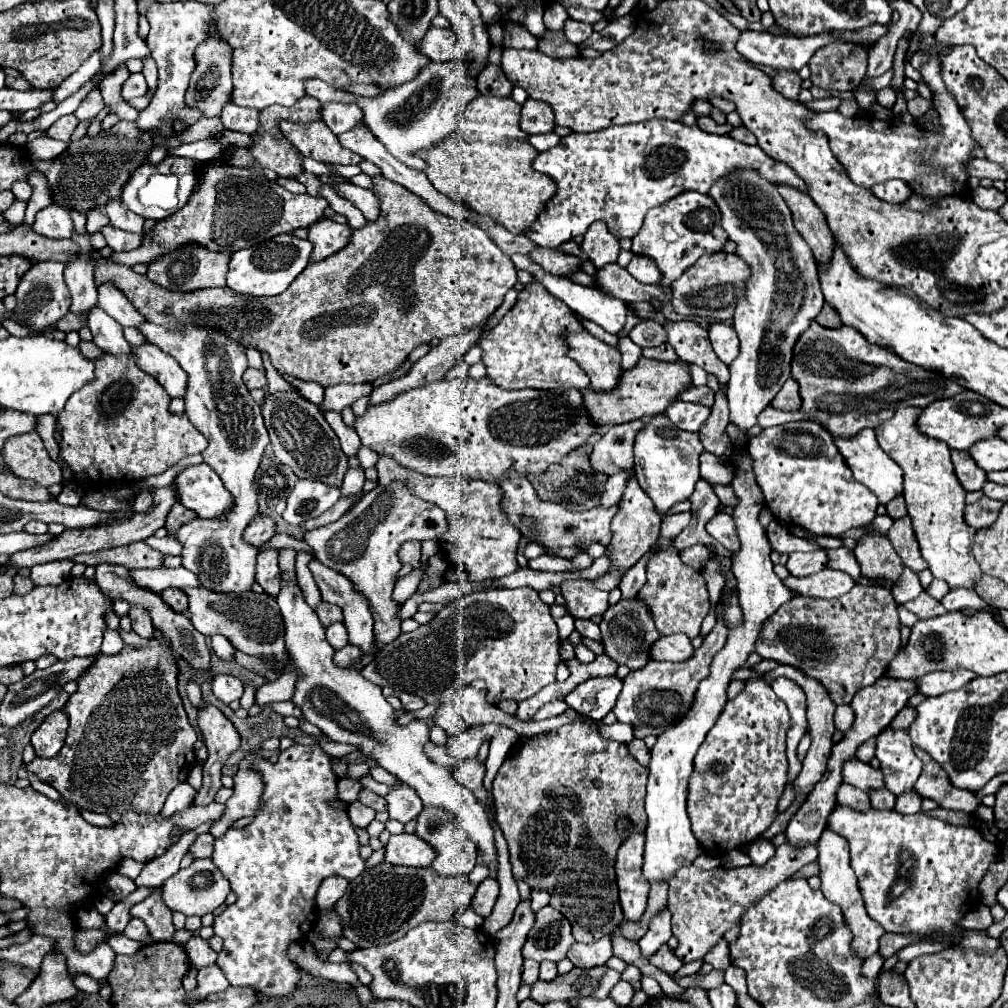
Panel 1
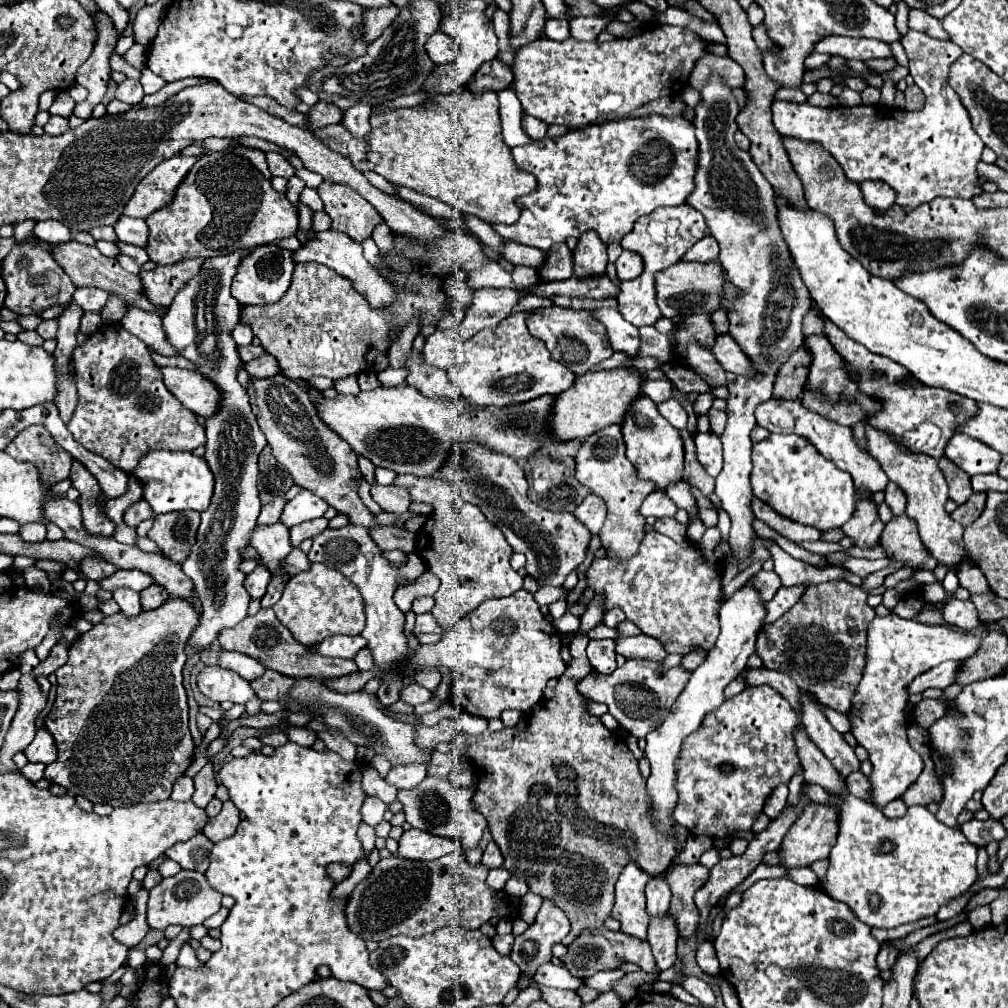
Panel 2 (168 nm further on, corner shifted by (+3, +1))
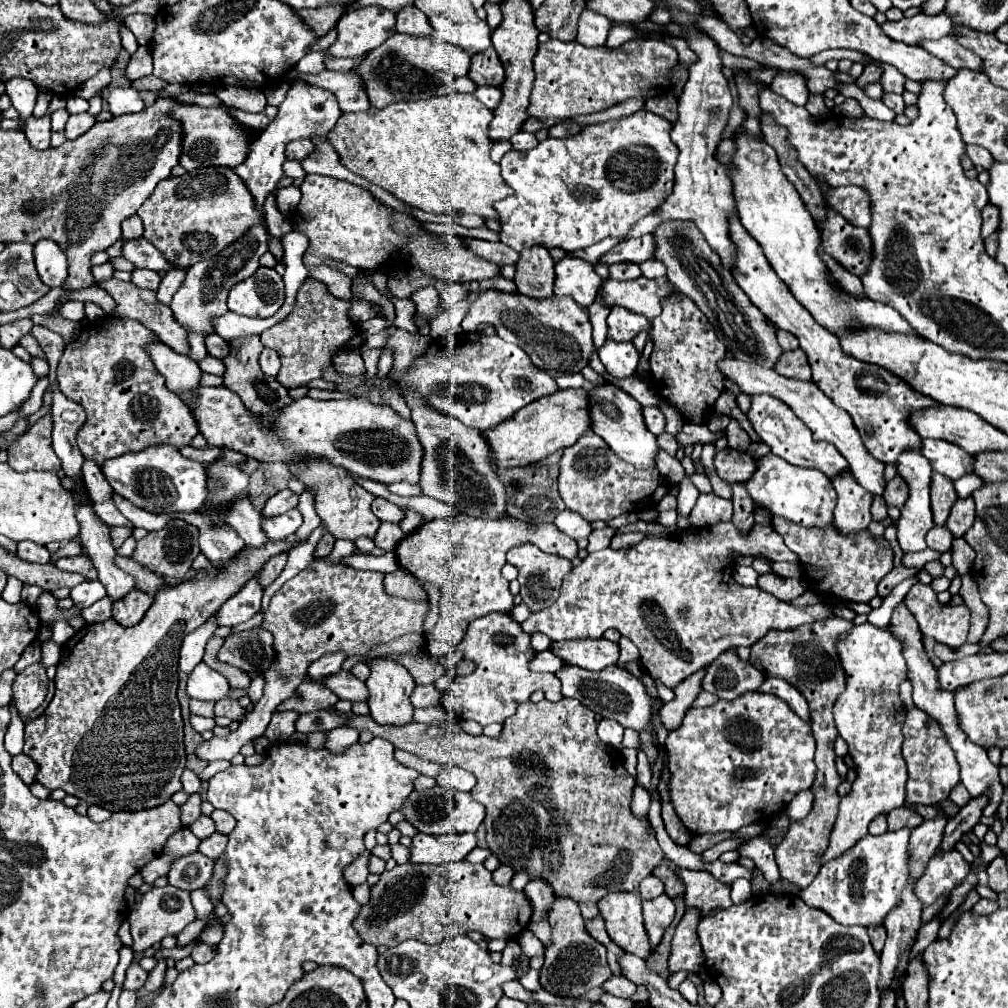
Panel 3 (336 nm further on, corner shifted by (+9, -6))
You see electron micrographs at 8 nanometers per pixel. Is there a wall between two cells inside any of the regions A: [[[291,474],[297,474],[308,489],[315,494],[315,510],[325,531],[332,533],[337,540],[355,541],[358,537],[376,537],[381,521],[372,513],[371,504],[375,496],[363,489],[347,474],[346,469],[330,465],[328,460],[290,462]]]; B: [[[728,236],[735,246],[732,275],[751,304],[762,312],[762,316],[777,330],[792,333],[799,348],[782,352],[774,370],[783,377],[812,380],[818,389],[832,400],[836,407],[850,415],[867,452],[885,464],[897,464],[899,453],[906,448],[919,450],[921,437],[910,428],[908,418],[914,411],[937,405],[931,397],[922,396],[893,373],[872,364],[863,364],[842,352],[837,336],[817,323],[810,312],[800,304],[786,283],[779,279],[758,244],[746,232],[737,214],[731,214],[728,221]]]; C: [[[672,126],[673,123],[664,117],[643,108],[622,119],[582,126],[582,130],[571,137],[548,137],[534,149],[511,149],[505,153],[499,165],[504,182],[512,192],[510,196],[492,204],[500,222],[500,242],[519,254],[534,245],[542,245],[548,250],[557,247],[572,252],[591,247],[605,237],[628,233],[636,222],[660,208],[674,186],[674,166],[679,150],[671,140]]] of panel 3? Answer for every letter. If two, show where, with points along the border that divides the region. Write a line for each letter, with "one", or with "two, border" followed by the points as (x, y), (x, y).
A: one
B: two, border (799, 348), (805, 354), (812, 379)
C: one

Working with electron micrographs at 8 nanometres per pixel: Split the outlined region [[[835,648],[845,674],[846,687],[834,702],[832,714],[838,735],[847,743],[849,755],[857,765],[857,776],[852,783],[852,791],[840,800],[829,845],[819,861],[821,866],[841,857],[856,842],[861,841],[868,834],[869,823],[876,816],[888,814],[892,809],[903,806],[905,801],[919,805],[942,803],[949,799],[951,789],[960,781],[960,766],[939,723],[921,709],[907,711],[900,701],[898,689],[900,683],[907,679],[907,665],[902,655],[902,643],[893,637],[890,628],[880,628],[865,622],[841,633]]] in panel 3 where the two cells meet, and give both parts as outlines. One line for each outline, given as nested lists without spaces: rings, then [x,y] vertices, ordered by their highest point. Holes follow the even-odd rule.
[[[865,622],[841,633],[835,648],[845,674],[846,687],[834,702],[832,714],[838,735],[847,743],[849,755],[857,765],[857,776],[852,783],[852,791],[840,800],[829,845],[819,861],[821,866],[841,857],[861,841],[876,816],[903,806],[908,777],[901,753],[902,722],[907,709],[898,696],[900,683],[907,679],[902,643],[893,637],[890,628]]]
[[[921,709],[908,710],[902,722],[902,756],[908,777],[905,785],[906,800],[911,804],[936,805],[946,801],[951,789],[960,781],[960,766],[939,723]]]

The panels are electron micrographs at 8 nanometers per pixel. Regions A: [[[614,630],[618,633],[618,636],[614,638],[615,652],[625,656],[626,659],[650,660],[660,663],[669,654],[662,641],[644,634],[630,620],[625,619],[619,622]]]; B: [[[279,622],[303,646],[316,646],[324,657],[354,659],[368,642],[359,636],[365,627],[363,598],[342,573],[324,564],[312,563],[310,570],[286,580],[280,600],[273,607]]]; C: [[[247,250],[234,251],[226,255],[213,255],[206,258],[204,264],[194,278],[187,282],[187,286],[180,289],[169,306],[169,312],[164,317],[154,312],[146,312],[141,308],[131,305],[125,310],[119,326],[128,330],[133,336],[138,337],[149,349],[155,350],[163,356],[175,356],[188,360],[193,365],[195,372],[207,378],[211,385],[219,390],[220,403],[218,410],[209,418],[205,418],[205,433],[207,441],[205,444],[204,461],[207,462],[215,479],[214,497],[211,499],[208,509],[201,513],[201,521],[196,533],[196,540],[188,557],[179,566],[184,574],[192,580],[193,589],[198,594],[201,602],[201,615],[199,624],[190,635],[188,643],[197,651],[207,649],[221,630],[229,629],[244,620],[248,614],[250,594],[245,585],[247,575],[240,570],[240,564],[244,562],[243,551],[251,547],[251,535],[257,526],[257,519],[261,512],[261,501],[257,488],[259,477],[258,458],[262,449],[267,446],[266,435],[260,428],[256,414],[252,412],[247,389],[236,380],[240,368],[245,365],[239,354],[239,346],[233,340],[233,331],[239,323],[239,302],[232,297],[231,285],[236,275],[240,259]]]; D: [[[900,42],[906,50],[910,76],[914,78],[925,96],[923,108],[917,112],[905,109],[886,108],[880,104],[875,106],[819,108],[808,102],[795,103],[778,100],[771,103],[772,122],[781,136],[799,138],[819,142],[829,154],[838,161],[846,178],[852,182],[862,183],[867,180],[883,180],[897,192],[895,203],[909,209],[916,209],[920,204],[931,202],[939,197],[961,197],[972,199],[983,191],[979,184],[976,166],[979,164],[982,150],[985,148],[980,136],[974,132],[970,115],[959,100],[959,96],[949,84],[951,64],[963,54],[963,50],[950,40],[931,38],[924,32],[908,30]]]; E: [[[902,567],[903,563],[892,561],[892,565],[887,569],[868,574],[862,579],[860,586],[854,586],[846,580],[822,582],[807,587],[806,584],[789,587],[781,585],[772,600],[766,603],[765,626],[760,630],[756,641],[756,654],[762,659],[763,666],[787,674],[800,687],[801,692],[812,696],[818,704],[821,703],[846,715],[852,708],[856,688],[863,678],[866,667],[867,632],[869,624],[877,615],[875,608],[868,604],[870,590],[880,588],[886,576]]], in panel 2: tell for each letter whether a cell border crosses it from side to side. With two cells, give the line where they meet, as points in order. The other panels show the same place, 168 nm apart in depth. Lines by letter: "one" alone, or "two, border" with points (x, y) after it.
A: two, border (643, 633), (622, 637), (616, 643)
B: two, border (358, 635), (328, 635), (316, 646)
C: two, border (162, 317), (161, 328), (164, 339), (177, 354)
D: one
E: two, border (806, 587), (801, 596), (786, 611), (772, 622), (765, 623)

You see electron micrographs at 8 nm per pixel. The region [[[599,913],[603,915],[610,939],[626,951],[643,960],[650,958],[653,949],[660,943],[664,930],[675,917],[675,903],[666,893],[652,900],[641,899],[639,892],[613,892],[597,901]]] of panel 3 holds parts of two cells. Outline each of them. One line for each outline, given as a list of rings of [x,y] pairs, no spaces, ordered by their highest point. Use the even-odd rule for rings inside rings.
[[[613,892],[597,901],[610,939],[626,951],[643,960],[653,953],[643,922],[639,892]]]
[[[665,892],[652,900],[641,899],[641,903],[644,926],[653,950],[660,943],[664,930],[672,924],[675,917],[675,903]]]

